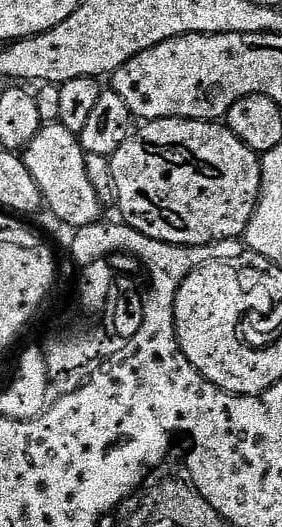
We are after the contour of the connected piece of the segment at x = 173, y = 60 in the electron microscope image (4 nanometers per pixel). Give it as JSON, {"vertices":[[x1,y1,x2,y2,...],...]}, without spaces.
{"vertices":[[187,34,186,36,176,36,175,38,167,38,165,42,159,42,155,46,151,46,135,54,126,64,119,66,111,74,112,91,119,94,119,98,123,98,123,102,127,102,127,106,131,110,131,114,138,121,148,122,151,120,166,120,167,118,179,118,180,120,208,120,210,122,220,121,231,110,231,106,235,106,235,102,239,102,239,98,247,98,248,94,245,88,249,88,249,84,233,84,233,34]]}

